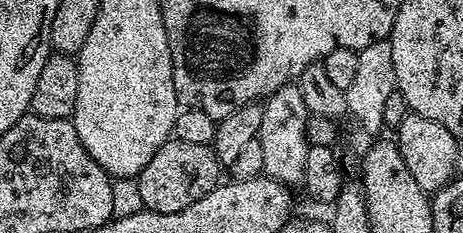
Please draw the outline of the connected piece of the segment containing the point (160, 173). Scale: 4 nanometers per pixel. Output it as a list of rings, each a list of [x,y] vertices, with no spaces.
[[[168,140],[137,176],[141,200],[144,207],[153,212],[181,212],[181,208],[197,204],[201,196],[209,193],[214,186],[220,185],[219,173],[221,167],[211,146]]]

